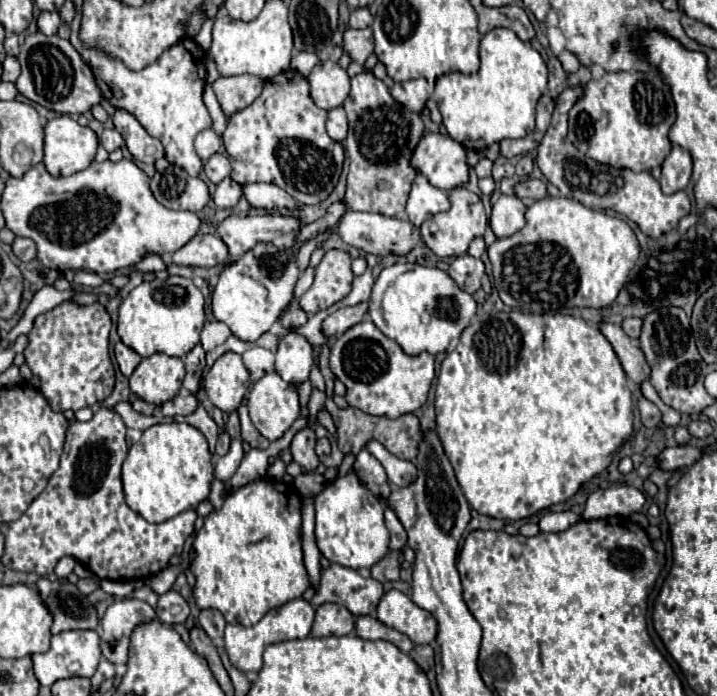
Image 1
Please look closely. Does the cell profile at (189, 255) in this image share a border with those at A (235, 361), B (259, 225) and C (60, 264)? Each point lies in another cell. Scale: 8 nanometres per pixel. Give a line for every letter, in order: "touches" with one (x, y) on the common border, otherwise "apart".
A: apart
B: touches (224, 244)
C: touches (184, 244)

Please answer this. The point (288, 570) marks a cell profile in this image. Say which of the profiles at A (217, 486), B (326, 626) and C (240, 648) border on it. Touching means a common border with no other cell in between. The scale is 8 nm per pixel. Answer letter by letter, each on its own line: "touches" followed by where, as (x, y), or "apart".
A: touches (222, 501)
B: apart
C: touches (264, 615)

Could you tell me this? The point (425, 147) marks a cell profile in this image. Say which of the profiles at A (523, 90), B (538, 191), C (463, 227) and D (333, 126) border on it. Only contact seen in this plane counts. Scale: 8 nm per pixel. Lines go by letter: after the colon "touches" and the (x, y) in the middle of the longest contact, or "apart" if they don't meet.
A: touches (457, 141)
B: apart
C: touches (456, 187)
D: apart

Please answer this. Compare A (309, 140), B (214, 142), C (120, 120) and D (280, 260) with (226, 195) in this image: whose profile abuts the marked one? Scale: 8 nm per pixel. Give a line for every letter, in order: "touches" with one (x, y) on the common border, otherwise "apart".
A: touches (235, 181)
B: apart
C: apart
D: apart

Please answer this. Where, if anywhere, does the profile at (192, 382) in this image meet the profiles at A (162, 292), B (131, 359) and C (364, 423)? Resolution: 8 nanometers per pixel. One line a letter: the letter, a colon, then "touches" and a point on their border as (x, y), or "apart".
A: touches (190, 350)
B: apart
C: apart

